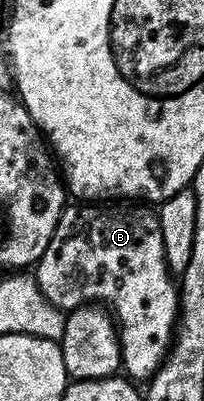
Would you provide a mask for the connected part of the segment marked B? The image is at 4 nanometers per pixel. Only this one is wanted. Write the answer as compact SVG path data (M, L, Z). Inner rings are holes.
M66 204L51 235L51 243L47 243L47 251L43 251L43 255L37 260L35 280L45 298L62 311L90 303L107 303L120 332L121 364L124 372L134 382L148 382L157 368L165 362L177 328L179 285L165 261L163 231L159 227L159 219L148 204Z

